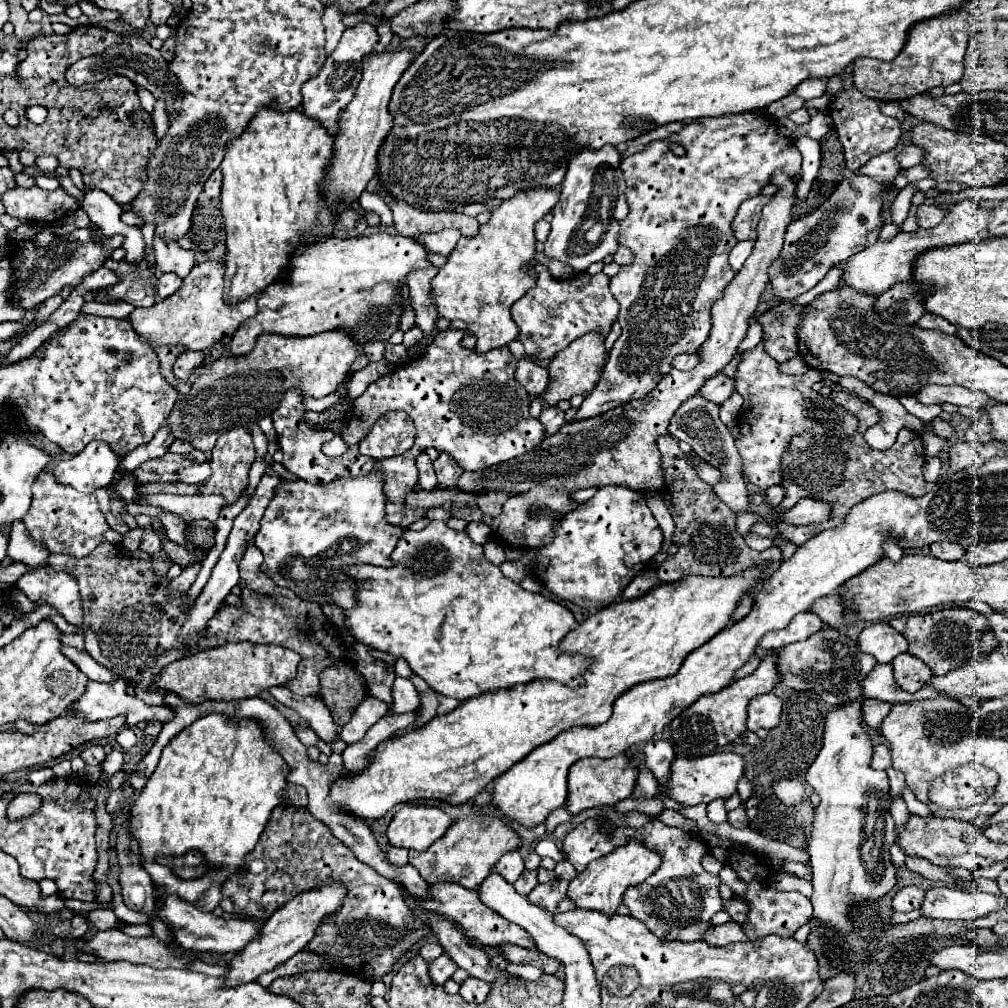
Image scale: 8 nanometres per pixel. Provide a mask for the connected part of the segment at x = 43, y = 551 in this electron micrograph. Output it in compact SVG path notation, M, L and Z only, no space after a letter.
M14 522L12 534L10 534L10 544L8 544L8 556L12 560L26 564L30 570L44 566L50 552L44 544L36 542L34 538L28 538L28 532L24 530L24 522Z

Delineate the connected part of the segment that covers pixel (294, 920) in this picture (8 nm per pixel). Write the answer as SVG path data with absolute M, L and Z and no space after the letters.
M332 882L328 886L304 890L298 896L294 896L290 902L286 902L282 908L278 908L266 920L264 934L260 934L260 938L256 938L256 942L252 942L252 946L248 946L248 950L240 950L240 954L236 954L230 960L232 970L226 976L230 986L238 986L240 982L252 982L258 976L262 976L262 974L274 970L276 966L284 964L288 958L292 958L300 950L304 950L308 946L308 942L316 936L316 930L322 924L322 920L326 920L328 916L336 914L342 908L344 898L346 898L344 884Z

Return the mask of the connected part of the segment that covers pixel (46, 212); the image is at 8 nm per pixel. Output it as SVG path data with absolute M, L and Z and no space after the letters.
M12 188L6 190L2 196L2 202L6 206L6 214L14 218L26 218L28 222L56 222L64 214L76 210L76 200L64 192L64 188L58 188L54 192L34 188Z

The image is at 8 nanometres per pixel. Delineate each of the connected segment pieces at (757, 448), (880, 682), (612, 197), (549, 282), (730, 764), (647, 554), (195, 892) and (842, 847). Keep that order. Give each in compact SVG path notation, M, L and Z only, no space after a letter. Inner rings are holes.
M760 344L742 352L736 368L736 390L744 398L744 404L736 418L740 426L736 448L742 456L742 474L762 492L782 482L782 456L788 452L794 436L808 432L814 438L838 436L840 440L848 440L856 434L858 418L830 396L812 390L812 384L820 378L822 374L812 368L800 376L784 374L780 364Z
M876 664L872 672L862 682L864 698L874 698L882 702L911 702L924 699L932 699L939 696L939 692L929 684L924 685L914 694L902 690L894 676L892 676L892 664Z
M576 145L576 158L572 158L572 162L568 164L568 172L564 176L562 182L562 190L560 190L560 200L558 204L552 208L552 230L544 242L544 254L548 258L556 258L568 266L572 266L574 270L586 270L590 264L596 262L596 256L600 256L600 260L604 260L610 254L616 254L618 250L618 228L620 222L626 218L628 214L628 204L626 204L626 182L620 170L620 152L616 150L616 146L602 146L600 150L589 150L580 148Z
M536 260L532 262L532 276L536 278L536 286L512 304L512 318L520 328L520 342L530 358L554 358L556 352L564 350L570 342L588 332L600 332L602 336L610 332L612 322L618 318L618 302L608 290L610 276L600 272L594 276L576 274L572 278L558 280Z
M716 752L704 758L676 758L672 764L672 794L670 798L680 804L710 804L716 798L730 798L736 792L738 780L744 776L746 760L734 752Z
M604 486L588 502L584 502L580 510L574 510L560 520L556 538L548 546L538 548L540 556L534 574L562 600L572 600L584 608L604 608L612 604L624 586L628 586L628 582L660 552L662 540L662 530L646 506L646 498L640 490L628 486Z
M210 714L198 718L178 736L174 736L170 744L162 750L160 762L154 774L148 778L146 786L140 790L130 816L130 836L140 846L140 864L152 876L154 886L164 888L166 896L176 894L186 902L200 904L200 910L212 912L222 900L224 878L228 878L242 866L246 854L254 850L258 836L266 828L274 806L284 802L286 776L286 762L280 758L280 754L276 754L272 744L262 738L260 726L252 720L230 724L224 716ZM190 850L198 850L204 862L210 864L210 868L200 878L178 878L170 866L162 866L156 862L156 858L160 856L184 856Z
M856 698L856 700L834 706L834 710L826 714L822 750L818 752L816 760L806 772L806 782L820 796L820 806L816 808L812 838L808 846L812 886L814 886L814 894L810 900L814 906L814 918L830 924L836 930L852 928L848 920L848 908L852 904L866 898L882 898L886 892L890 892L896 886L896 868L892 866L892 860L888 854L888 848L896 840L894 820L890 816L892 800L888 794L888 776L886 772L874 770L870 766L872 752L874 752L874 744L864 728L862 700Z

